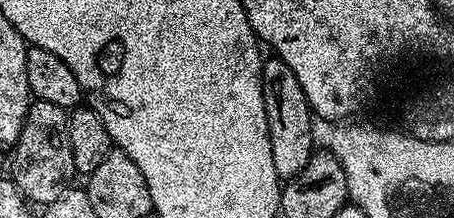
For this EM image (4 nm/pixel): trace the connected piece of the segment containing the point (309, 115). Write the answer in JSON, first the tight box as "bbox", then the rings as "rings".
{"bbox":[262,58,314,178],"rings":[[[279,58],[265,59],[262,64],[266,122],[270,130],[270,154],[274,154],[274,170],[281,178],[298,176],[314,151],[312,125],[314,113],[308,105],[302,82],[294,78],[294,70]]]}

